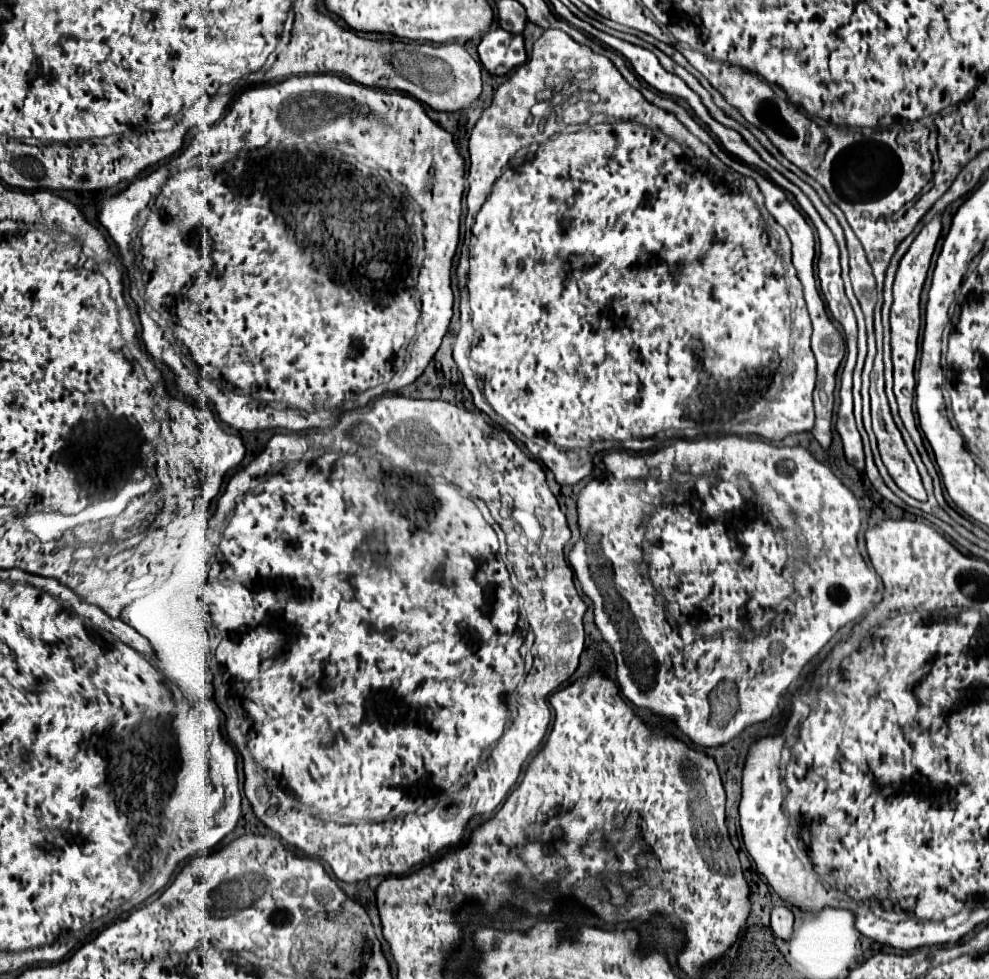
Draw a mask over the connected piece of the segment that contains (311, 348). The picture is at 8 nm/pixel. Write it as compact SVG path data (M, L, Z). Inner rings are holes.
M335 74L291 76L283 82L267 84L267 86L259 86L259 88L251 88L251 90L243 92L233 102L227 116L221 122L217 122L215 126L211 126L203 132L197 132L191 146L185 148L181 154L187 156L187 162L183 162L181 170L177 170L177 166L175 166L175 170L171 170L171 178L169 178L171 166L169 164L161 166L155 172L151 172L149 176L133 180L121 194L105 200L101 206L101 212L99 212L99 222L107 228L109 236L119 246L121 254L125 254L131 248L131 240L133 240L133 232L137 228L139 212L143 208L147 208L147 204L159 194L159 198L155 198L155 202L151 202L151 216L133 244L133 250L137 250L139 258L141 258L139 264L145 272L143 278L147 278L145 298L163 316L163 320L169 322L179 346L183 344L183 350L189 354L191 362L199 368L199 374L211 382L205 382L203 378L199 378L199 374L187 370L183 366L179 354L175 354L171 346L165 348L165 330L149 314L139 314L141 316L141 340L145 342L145 348L154 361L167 364L175 372L177 386L181 392L193 394L193 396L205 394L209 400L213 400L219 418L235 430L253 432L253 430L267 430L267 428L285 428L285 430L299 432L299 430L307 430L307 428L327 428L329 426L327 420L333 422L329 410L337 408L345 400L347 392L363 392L367 388L383 384L383 386L379 386L379 394L385 394L385 392L393 392L393 390L399 390L399 388L415 382L423 374L425 366L429 364L429 360L437 352L441 338L445 336L445 332L449 328L449 320L453 316L453 310L451 310L453 308L453 292L451 292L451 264L453 262L451 260L455 256L457 242L459 242L461 196L465 190L465 178L463 178L465 162L455 148L453 136L449 132L445 132L439 124L435 124L425 114L423 106L415 98L399 94L399 92L367 88L367 86L355 84L353 81L343 80ZM411 198L419 204L421 218L425 222L423 266L421 266L419 244L417 244L415 228L413 228L415 208L413 208ZM375 258L377 258L379 268L377 268L377 272L375 272L375 268L371 272L369 264ZM419 294L421 294L421 330L419 330ZM403 366L405 366L405 370L401 374L395 374ZM213 382L219 382L219 386L223 390L227 390L227 384L229 384L229 390L235 390L235 394L247 394L251 398L227 398L221 394L217 396L217 386ZM273 400L285 402L287 408L275 408L271 404L265 404L265 402L273 402Z

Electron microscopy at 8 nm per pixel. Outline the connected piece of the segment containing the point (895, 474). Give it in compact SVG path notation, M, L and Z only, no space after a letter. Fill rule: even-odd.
M871 392L871 416L883 464L887 466L895 484L911 498L927 498L918 468L889 412L885 392Z

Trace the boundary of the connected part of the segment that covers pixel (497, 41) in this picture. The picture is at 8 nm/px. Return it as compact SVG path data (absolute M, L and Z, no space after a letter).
M503 28L489 30L479 42L479 58L483 66L497 76L507 74L509 70L521 66L527 60L523 48L523 36L505 32Z

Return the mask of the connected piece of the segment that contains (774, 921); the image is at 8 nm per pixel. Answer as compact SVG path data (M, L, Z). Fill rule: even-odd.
M779 904L771 908L771 930L775 932L775 936L787 940L791 936L793 930L793 912L789 910L789 906Z

